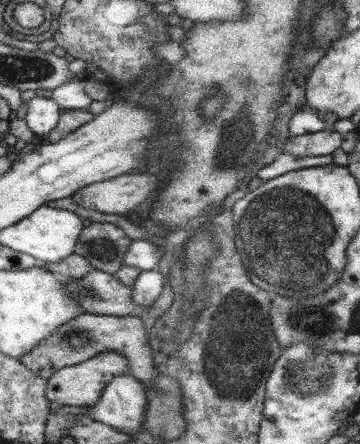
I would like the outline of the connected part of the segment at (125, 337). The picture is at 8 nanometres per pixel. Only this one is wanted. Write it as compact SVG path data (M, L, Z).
M86 312L78 313L76 318L54 328L54 332L50 332L50 336L44 337L34 345L30 352L20 356L17 360L30 372L47 380L55 371L82 363L104 351L114 351L114 353L120 353L122 357L126 357L126 361L129 362L128 375L136 378L142 385L150 386L150 382L156 378L157 371L152 363L152 350L150 350L146 338L142 317L139 316L114 317L86 314Z

